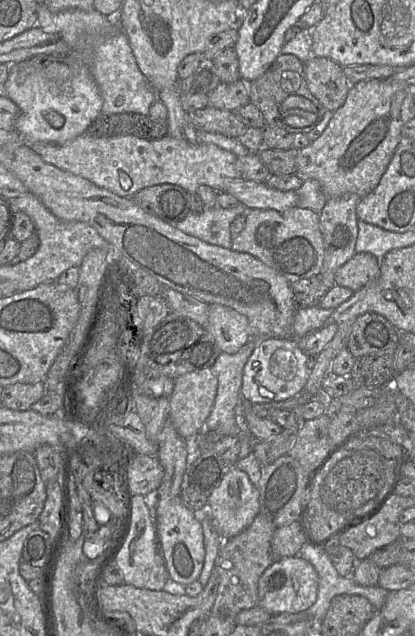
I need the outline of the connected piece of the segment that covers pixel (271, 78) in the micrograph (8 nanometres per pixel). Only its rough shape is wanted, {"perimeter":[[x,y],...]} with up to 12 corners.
{"perimeter":[[280,53],[247,84],[266,126],[307,134],[327,111],[304,64]]}

